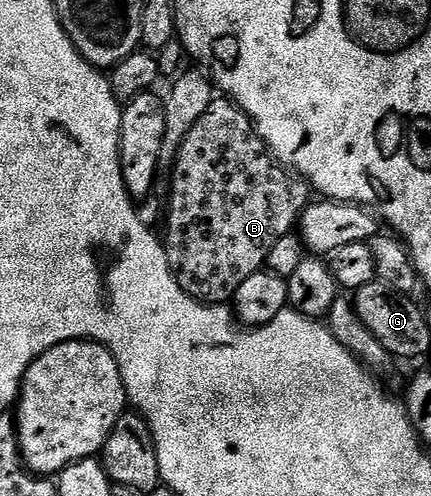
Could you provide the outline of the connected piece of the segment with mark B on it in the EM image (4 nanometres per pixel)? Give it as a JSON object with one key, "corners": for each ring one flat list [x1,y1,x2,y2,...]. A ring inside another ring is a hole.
{"corners":[[230,99,212,100,211,105,205,111,205,115,201,115,201,119,197,119,193,131,189,131,189,135,183,140,170,173,172,177,171,207,167,211,167,237,165,233,165,248,169,259,169,267,173,271,179,286,189,296,196,297,204,305,222,305,230,302,237,295,237,287,241,287,241,283,245,283,245,279,249,279,249,275,260,272,266,266,269,251,273,251,273,247,277,244,277,239,281,239,286,233,292,232,298,226,299,217,306,211,313,200,311,186,302,177,292,173,287,166,280,165,271,156,271,150,259,138,259,133,255,130,255,124,252,123,251,116]]}

